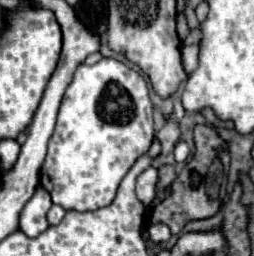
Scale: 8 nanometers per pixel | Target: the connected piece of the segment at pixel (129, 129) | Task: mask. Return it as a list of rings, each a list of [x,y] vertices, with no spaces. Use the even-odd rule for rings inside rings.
[[[102,58],[92,66],[80,64],[70,86],[64,92],[56,128],[48,142],[48,156],[40,170],[40,184],[50,192],[52,202],[62,206],[64,210],[88,212],[108,206],[116,196],[120,180],[126,176],[130,166],[148,150],[152,138],[152,102],[148,96],[146,80],[136,70],[114,58]]]

